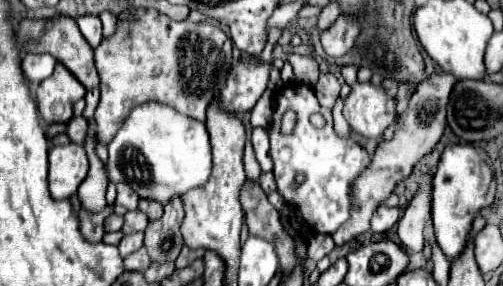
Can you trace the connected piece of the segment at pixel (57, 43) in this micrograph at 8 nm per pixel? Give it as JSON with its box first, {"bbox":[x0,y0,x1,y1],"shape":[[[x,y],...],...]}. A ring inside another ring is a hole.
{"bbox":[26,17,100,89],"shape":[[[50,17],[40,41],[26,45],[26,49],[28,53],[50,53],[56,57],[56,61],[68,67],[86,89],[96,89],[100,85],[94,67],[94,49],[84,41],[76,19],[72,17]]]}

